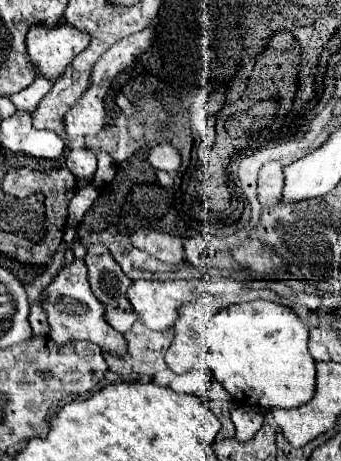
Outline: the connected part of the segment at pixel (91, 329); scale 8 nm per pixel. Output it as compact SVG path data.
M75 260L73 264L63 264L61 272L47 286L47 300L43 302L43 308L49 314L49 324L51 324L49 338L55 340L57 344L67 344L71 340L89 340L107 354L123 356L127 352L127 340L123 338L121 332L117 332L113 326L107 324L103 304L93 296L89 288L87 266L83 260Z

